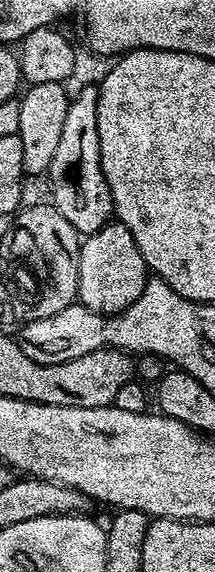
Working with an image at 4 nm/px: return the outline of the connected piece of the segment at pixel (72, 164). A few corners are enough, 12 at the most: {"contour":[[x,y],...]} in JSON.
{"contour":[[95,85],[71,99],[47,177],[82,236],[113,221]]}

